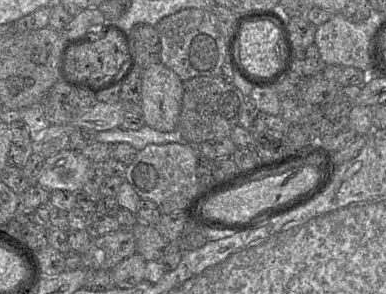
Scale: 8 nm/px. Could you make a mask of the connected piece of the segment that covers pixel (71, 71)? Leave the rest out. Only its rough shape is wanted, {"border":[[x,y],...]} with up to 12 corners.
{"border":[[124,38],[72,48],[65,71],[72,80],[99,86],[127,58]]}

